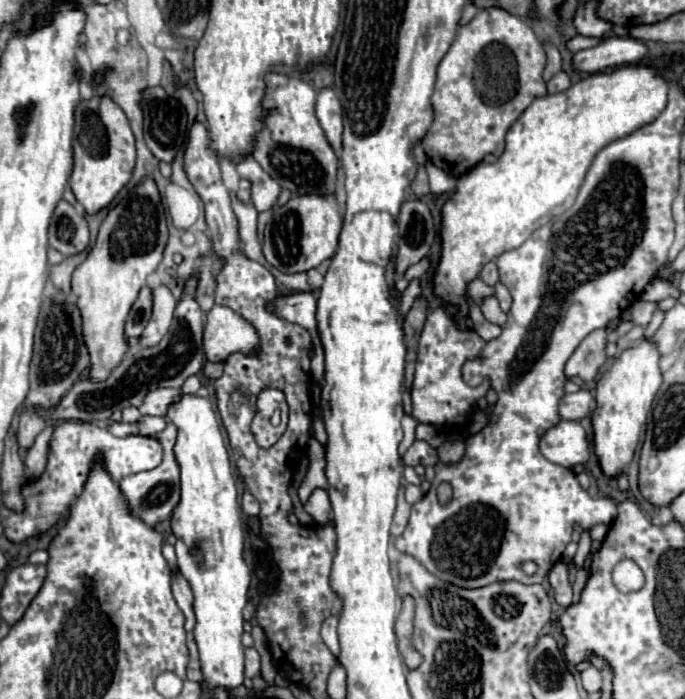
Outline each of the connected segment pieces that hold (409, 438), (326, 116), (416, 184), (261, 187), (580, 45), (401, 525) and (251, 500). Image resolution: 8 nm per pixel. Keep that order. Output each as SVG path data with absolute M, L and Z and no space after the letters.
M404 416L402 418L402 428L404 428L404 438L402 438L402 442L400 442L400 456L412 446L412 442L414 442L414 430L416 430L416 426L418 426L418 420L416 418L412 418L412 416Z
M324 88L318 94L316 116L318 116L318 120L326 132L330 146L340 156L342 154L342 130L344 130L344 126L342 126L342 106L340 106L340 100L336 98L334 90Z
M418 166L418 174L416 174L416 178L412 180L412 192L414 192L418 198L422 198L424 194L430 192L430 190L428 190L428 176L426 176L424 166Z
M252 156L244 158L242 162L236 164L236 170L240 172L242 178L252 182L252 202L256 206L258 212L266 212L272 210L278 204L278 196L280 196L280 186L276 184L276 180L272 180L258 164Z
M576 36L572 40L568 40L568 48L572 52L580 52L580 50L586 50L586 48L594 48L602 42L602 38L588 38L588 36Z
M400 490L398 494L398 506L396 506L396 514L394 514L394 524L392 524L392 536L400 536L408 524L410 518L410 504L404 500L404 490Z
M244 492L244 496L242 496L242 510L244 510L246 516L256 516L260 512L256 498L250 492Z

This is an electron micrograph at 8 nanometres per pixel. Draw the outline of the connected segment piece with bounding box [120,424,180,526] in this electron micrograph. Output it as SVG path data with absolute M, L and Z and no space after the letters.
M168 424L162 432L154 434L152 438L156 438L164 448L162 462L152 470L138 472L138 474L132 474L132 476L126 476L124 480L120 480L120 488L122 488L126 500L132 508L132 514L140 516L148 526L156 526L158 522L168 518L180 502L180 466L178 466L178 460L174 456L174 444L178 438L178 430L176 430L176 426Z

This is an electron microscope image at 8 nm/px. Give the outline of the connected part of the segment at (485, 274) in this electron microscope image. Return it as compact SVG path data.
M488 262L488 264L482 268L482 272L480 272L480 278L482 278L486 284L490 284L490 286L498 284L500 276L498 276L498 268L496 268L496 264L494 264L494 262Z

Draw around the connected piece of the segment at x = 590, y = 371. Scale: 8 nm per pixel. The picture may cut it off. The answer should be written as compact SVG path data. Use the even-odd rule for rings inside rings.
M600 328L596 332L590 332L566 362L566 376L568 378L578 376L584 382L592 382L600 366L606 362L604 348L606 348L606 330Z

